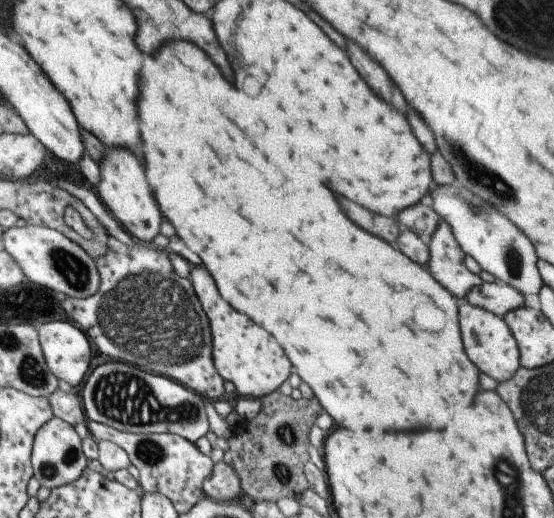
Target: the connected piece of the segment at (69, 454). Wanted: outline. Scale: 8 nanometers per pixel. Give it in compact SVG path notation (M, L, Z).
M53 416L34 435L31 461L33 477L40 482L41 486L52 490L52 488L74 482L87 467L89 459L82 450L80 436L74 427Z

